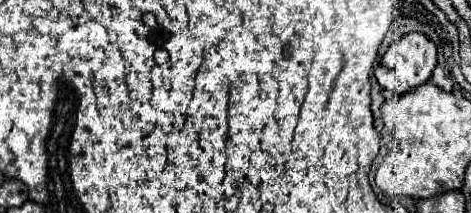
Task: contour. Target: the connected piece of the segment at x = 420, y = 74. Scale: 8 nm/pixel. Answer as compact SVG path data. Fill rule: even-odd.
M408 33L390 45L386 55L382 57L382 63L386 69L376 69L376 79L382 85L382 89L392 91L394 95L404 95L408 91L416 89L418 85L424 85L430 79L430 75L438 63L436 45L422 33Z

